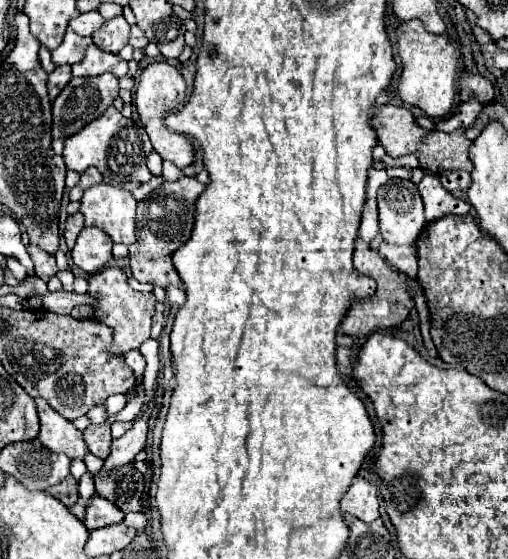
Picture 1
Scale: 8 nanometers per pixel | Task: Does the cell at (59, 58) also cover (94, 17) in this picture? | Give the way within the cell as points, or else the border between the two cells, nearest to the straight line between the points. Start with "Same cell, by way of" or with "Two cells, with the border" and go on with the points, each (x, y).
Two cells, with the border (69, 28), (72, 29), (74, 33), (77, 33), (82, 37), (91, 37)

